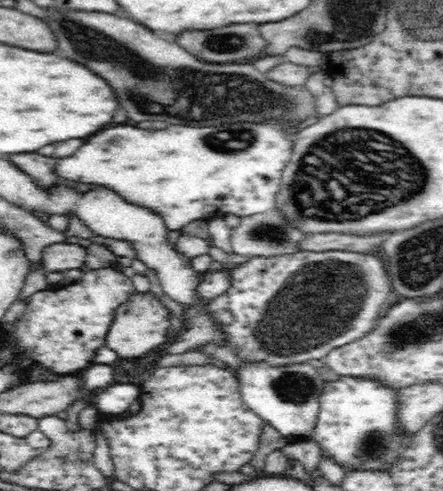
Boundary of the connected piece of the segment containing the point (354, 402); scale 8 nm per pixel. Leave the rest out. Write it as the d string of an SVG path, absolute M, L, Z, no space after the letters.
M341 376L335 381L328 381L321 394L321 409L312 440L315 440L323 454L331 456L344 464L346 470L387 470L396 460L396 450L404 447L408 440L396 433L396 397L397 392L378 385L376 381L362 378Z

